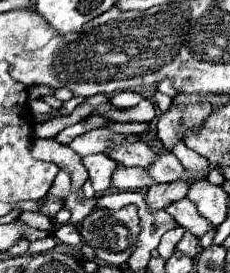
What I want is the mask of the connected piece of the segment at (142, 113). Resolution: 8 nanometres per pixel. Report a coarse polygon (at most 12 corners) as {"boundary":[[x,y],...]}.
{"boundary":[[153,100],[129,110],[105,104],[97,112],[115,122],[151,122],[157,116]]}

